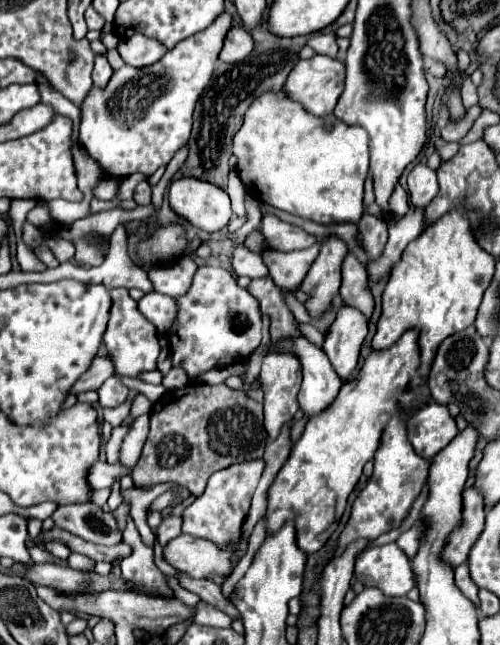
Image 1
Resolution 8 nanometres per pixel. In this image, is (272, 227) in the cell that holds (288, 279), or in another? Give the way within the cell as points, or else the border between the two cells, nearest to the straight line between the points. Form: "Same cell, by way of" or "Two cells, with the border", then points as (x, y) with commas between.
Two cells, with the border (265, 240), (274, 249), (277, 249), (281, 252), (306, 250), (312, 247), (312, 245), (315, 245), (318, 240)

